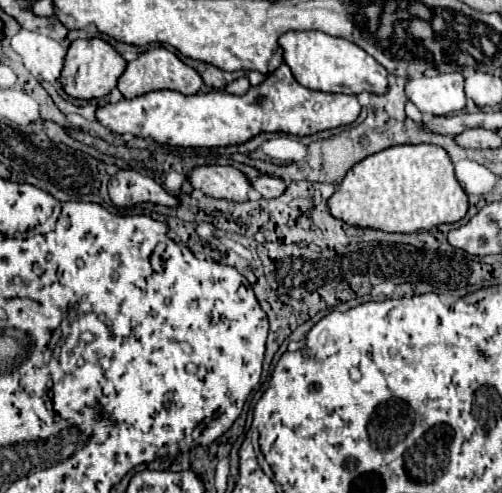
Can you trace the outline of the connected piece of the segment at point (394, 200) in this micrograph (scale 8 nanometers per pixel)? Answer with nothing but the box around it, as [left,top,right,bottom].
[327,144,467,234]

